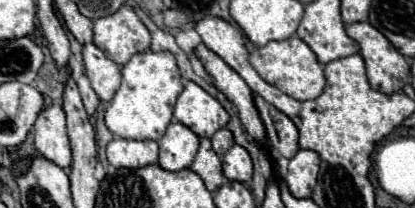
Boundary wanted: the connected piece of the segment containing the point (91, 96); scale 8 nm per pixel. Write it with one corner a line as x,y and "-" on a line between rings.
82,75
82,77
76,81
76,85
78,85
78,89
80,89
80,95
82,95
82,101
84,101
84,109
86,109
86,113
88,113
88,115
94,115
94,111
96,111
100,99
98,99
96,91
90,87
88,77

